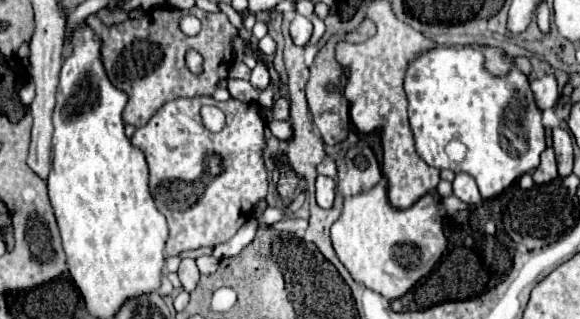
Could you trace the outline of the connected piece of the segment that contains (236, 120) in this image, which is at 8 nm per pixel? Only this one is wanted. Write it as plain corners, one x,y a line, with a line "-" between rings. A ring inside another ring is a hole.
212,97
174,99
166,103
144,127
138,127
130,141
146,155
146,163
150,167
150,193
154,197
156,209
168,221
168,255
226,243
236,235
236,231
246,223
246,219
250,219
254,203
266,197
268,177
262,161
264,121
260,117
260,107
256,103
242,103
234,99
214,101
-
206,103
220,107
226,115
226,127
220,133
210,133
202,123
200,109

